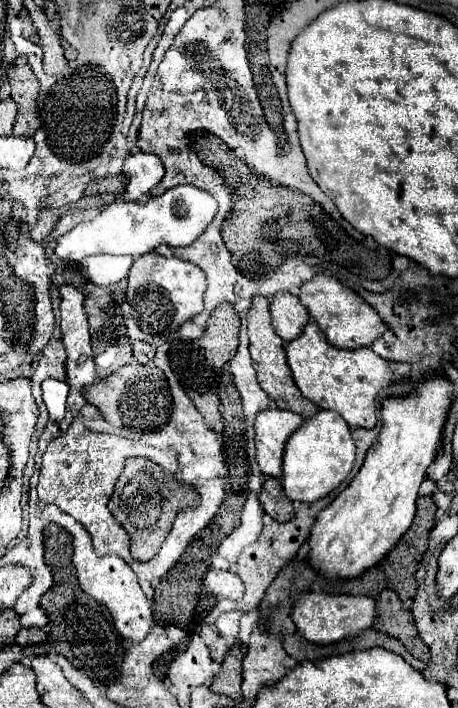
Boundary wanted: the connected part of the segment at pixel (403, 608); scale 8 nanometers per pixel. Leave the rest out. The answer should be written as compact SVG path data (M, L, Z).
M381 591L377 597L377 619L373 623L377 631L383 631L391 637L397 637L413 657L427 661L429 659L429 649L421 641L415 619L409 611L409 607L397 597L395 591Z

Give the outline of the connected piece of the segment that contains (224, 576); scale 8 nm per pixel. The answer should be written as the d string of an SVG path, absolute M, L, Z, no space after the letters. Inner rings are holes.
M209 569L203 585L215 597L227 597L227 599L241 599L243 597L243 583L241 583L239 575L235 575L231 571Z

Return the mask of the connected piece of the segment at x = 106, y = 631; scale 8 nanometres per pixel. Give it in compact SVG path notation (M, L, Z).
M45 531L45 563L49 563L51 571L53 571L53 587L41 597L41 609L45 609L49 623L45 627L47 631L47 641L39 643L39 645L29 645L23 649L25 655L65 655L75 667L83 669L91 679L97 679L101 683L109 683L119 675L119 665L123 659L123 639L119 637L117 629L113 627L113 619L107 611L105 605L97 603L93 597L89 597L87 593L81 591L77 577L75 577L75 569L71 563L71 541L67 539L69 535L65 535L63 531L53 531L53 539L49 537L49 531Z

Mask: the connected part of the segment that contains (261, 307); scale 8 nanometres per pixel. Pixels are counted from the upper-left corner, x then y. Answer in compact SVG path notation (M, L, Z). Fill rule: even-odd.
M255 295L251 301L251 307L247 311L247 329L249 329L249 349L251 349L251 357L253 357L253 367L257 371L257 381L263 387L263 391L277 403L279 409L287 409L293 413L299 413L303 419L309 419L311 415L317 413L317 405L311 403L309 399L305 399L301 395L301 391L297 389L297 385L293 383L291 377L291 369L287 365L285 359L285 341L281 337L277 337L277 333L271 327L271 315L269 315L269 299Z

